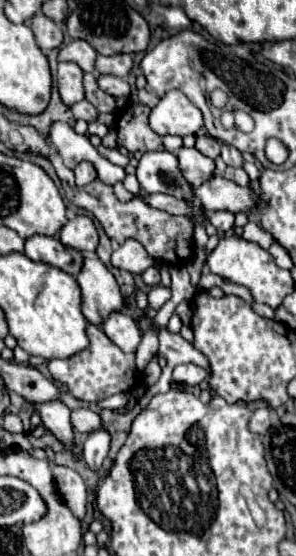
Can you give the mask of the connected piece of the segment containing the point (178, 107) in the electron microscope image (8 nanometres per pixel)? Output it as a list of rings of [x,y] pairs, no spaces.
[[[176,89],[168,91],[150,113],[150,127],[158,135],[196,135],[202,125],[202,111]]]

